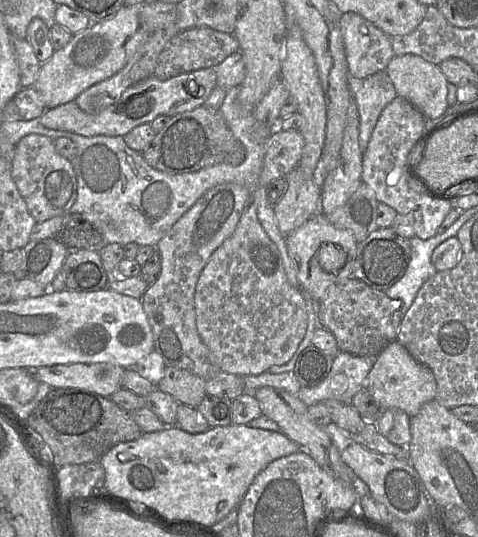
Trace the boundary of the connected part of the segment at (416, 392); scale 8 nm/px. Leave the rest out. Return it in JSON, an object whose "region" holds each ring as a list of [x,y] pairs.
{"region":[[[397,340],[390,342],[376,357],[367,377],[367,388],[382,411],[397,408],[410,418],[418,414],[424,404],[437,399],[437,384],[432,370],[417,361]]]}

